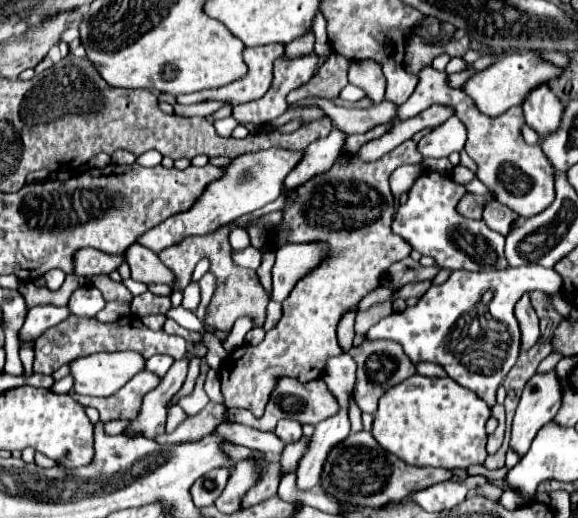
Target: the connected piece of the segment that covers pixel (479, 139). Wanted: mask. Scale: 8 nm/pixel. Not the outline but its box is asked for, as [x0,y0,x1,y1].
[399,66,555,218]

